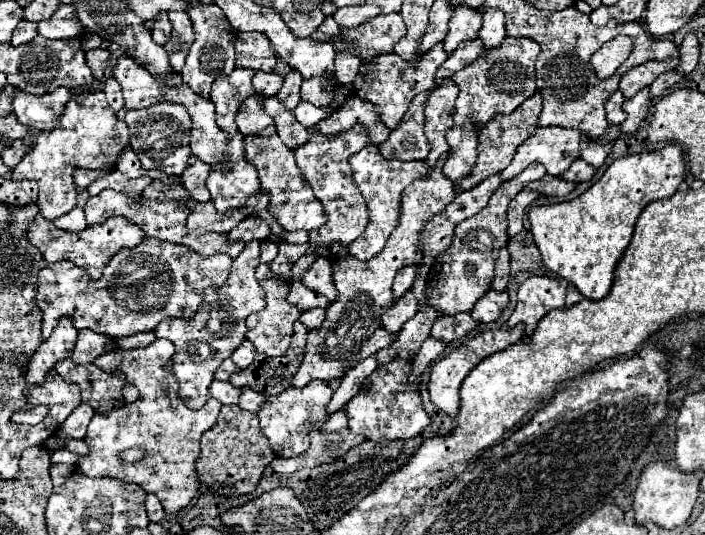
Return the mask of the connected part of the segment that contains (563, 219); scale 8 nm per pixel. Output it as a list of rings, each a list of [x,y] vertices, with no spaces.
[[[669,144],[657,152],[615,160],[587,192],[571,202],[531,208],[531,232],[545,266],[571,282],[585,298],[601,300],[613,284],[615,266],[631,242],[641,210],[653,200],[673,196],[683,180],[683,146]]]

